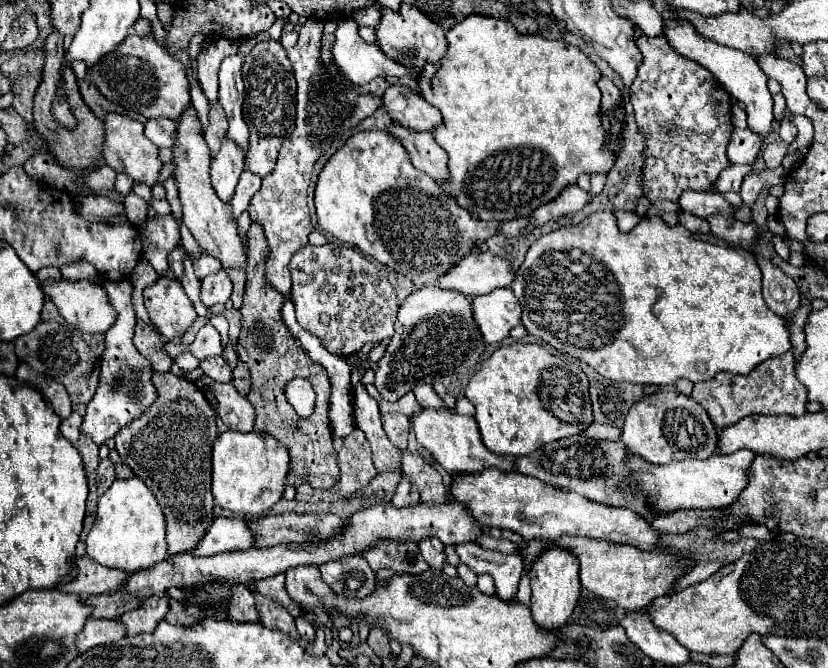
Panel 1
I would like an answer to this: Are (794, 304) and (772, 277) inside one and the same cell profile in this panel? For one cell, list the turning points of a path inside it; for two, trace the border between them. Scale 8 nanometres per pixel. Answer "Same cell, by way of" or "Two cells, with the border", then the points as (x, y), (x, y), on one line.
Same cell, by way of (795, 296)

